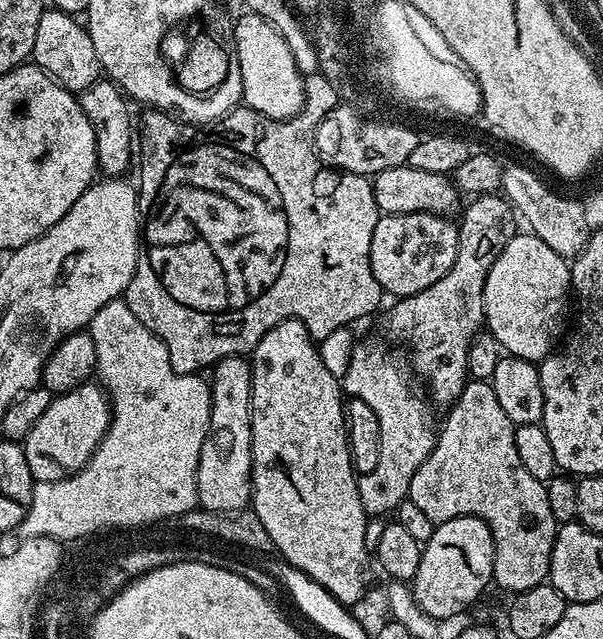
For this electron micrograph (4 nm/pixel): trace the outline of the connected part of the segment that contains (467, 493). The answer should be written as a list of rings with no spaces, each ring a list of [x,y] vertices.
[[[484,379],[465,381],[458,399],[447,406],[445,413],[448,414],[444,421],[442,417],[438,425],[436,446],[430,451],[426,463],[414,471],[414,479],[410,479],[408,500],[414,502],[425,513],[426,519],[434,523],[455,517],[477,517],[490,527],[496,552],[492,572],[495,588],[515,595],[545,584],[549,580],[551,551],[555,545],[558,522],[554,519],[554,511],[550,511],[550,499],[546,499],[547,484],[534,479],[534,475],[526,471],[522,459],[518,459],[518,447],[514,447],[516,426],[498,404],[494,387]]]

